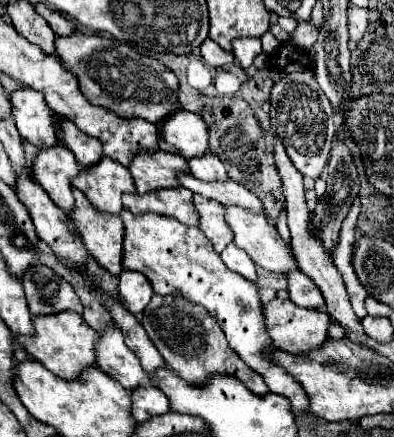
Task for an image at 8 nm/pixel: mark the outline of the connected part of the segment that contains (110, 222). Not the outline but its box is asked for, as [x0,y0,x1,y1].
[72,189,124,275]

